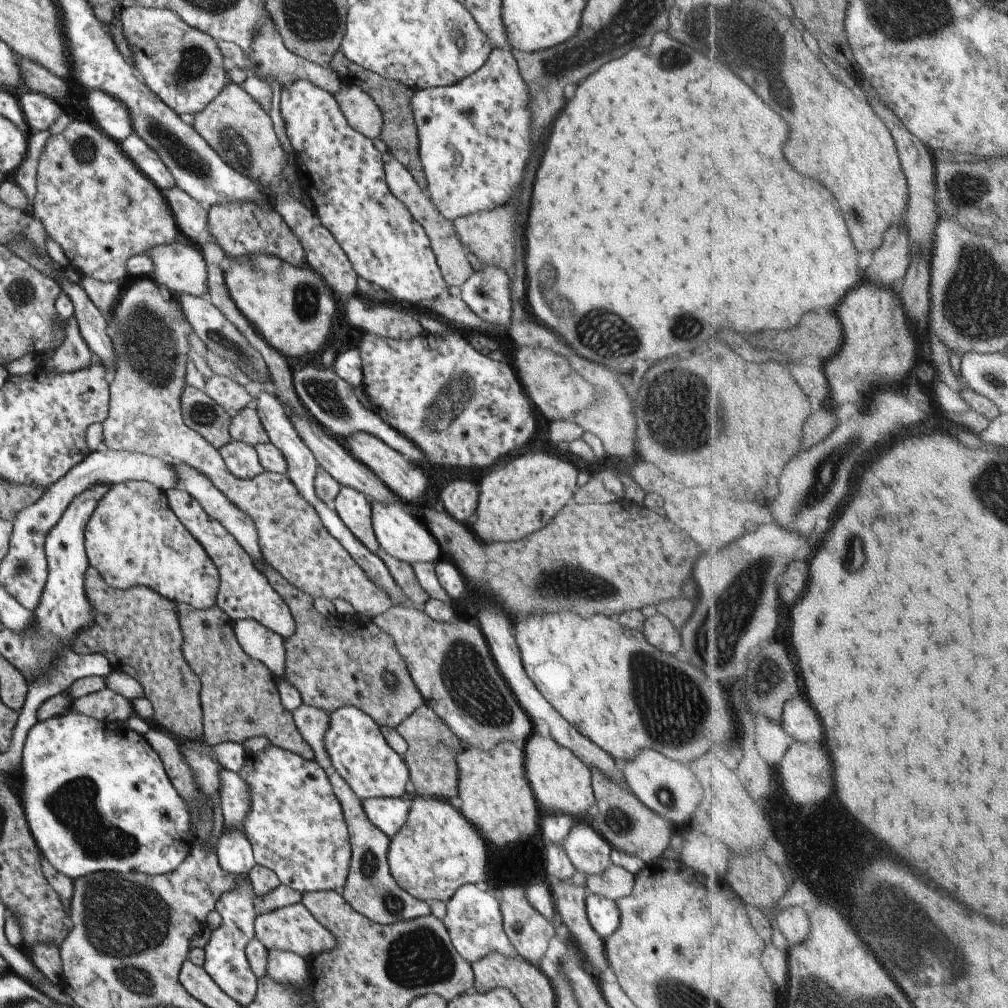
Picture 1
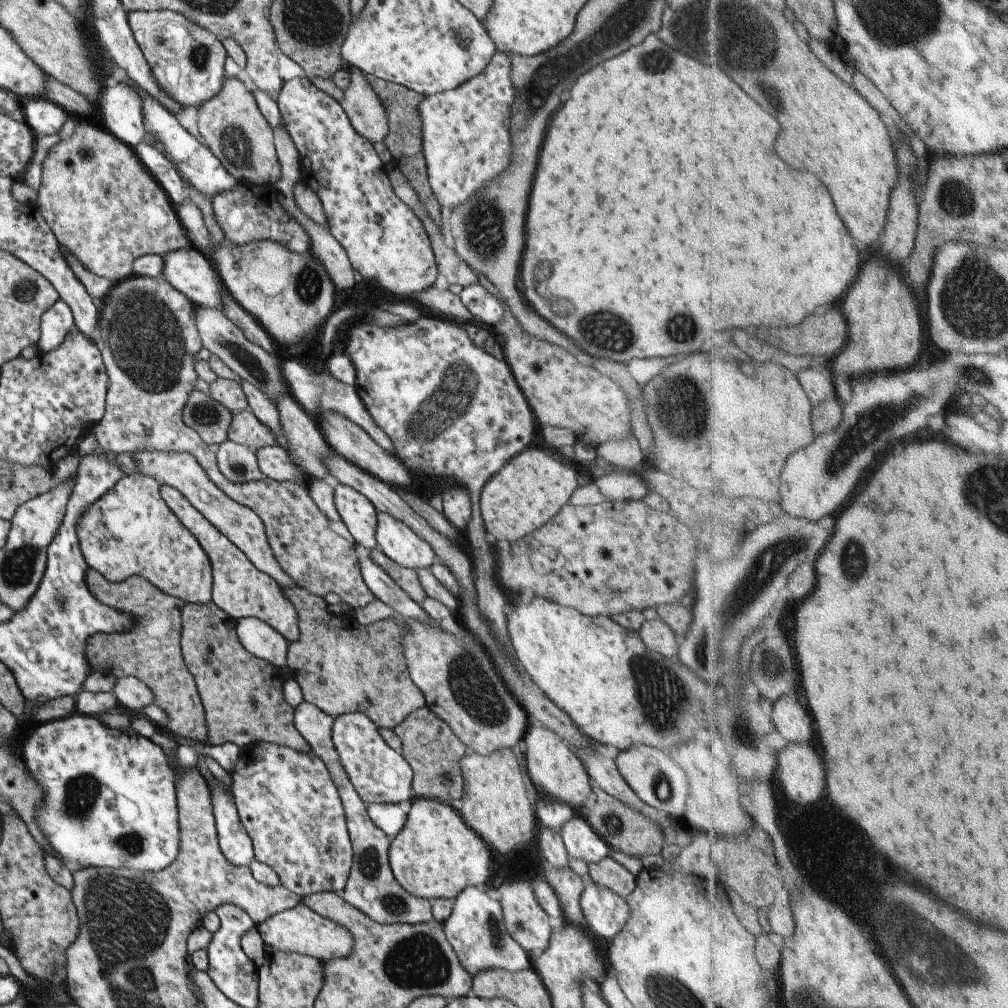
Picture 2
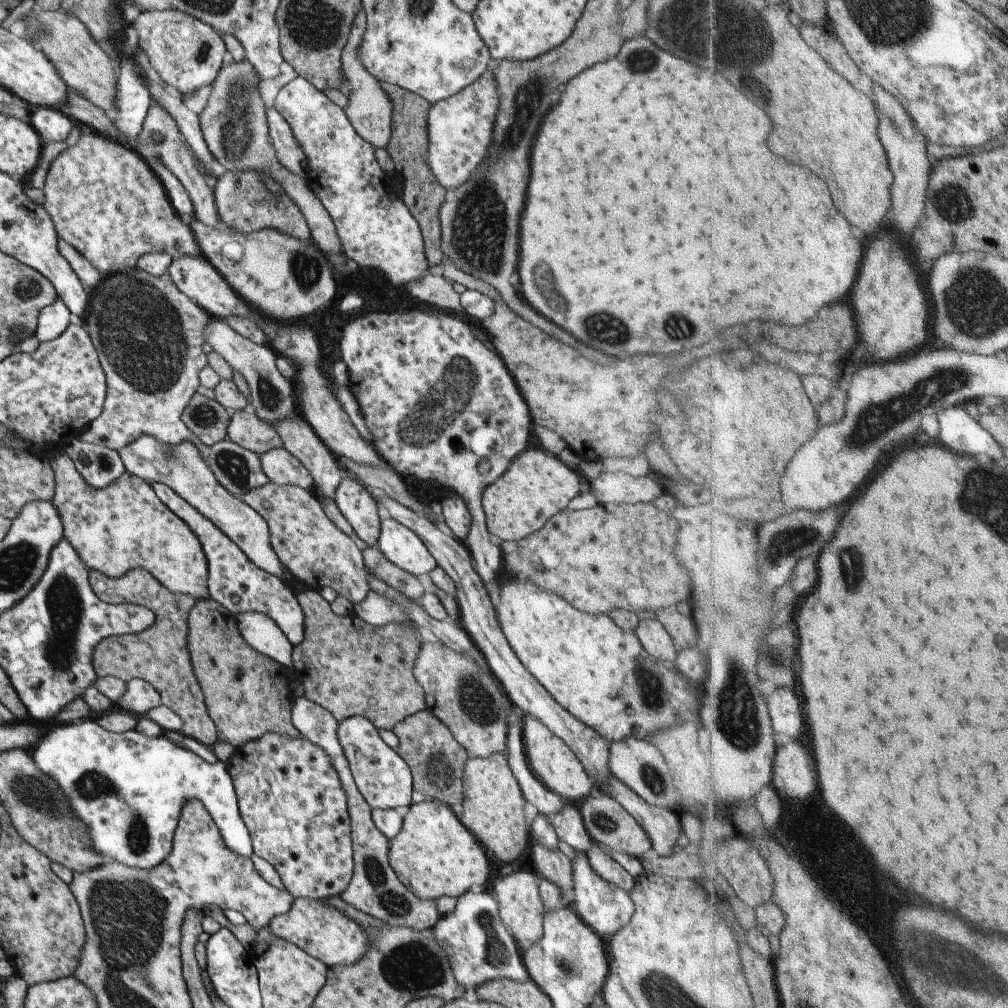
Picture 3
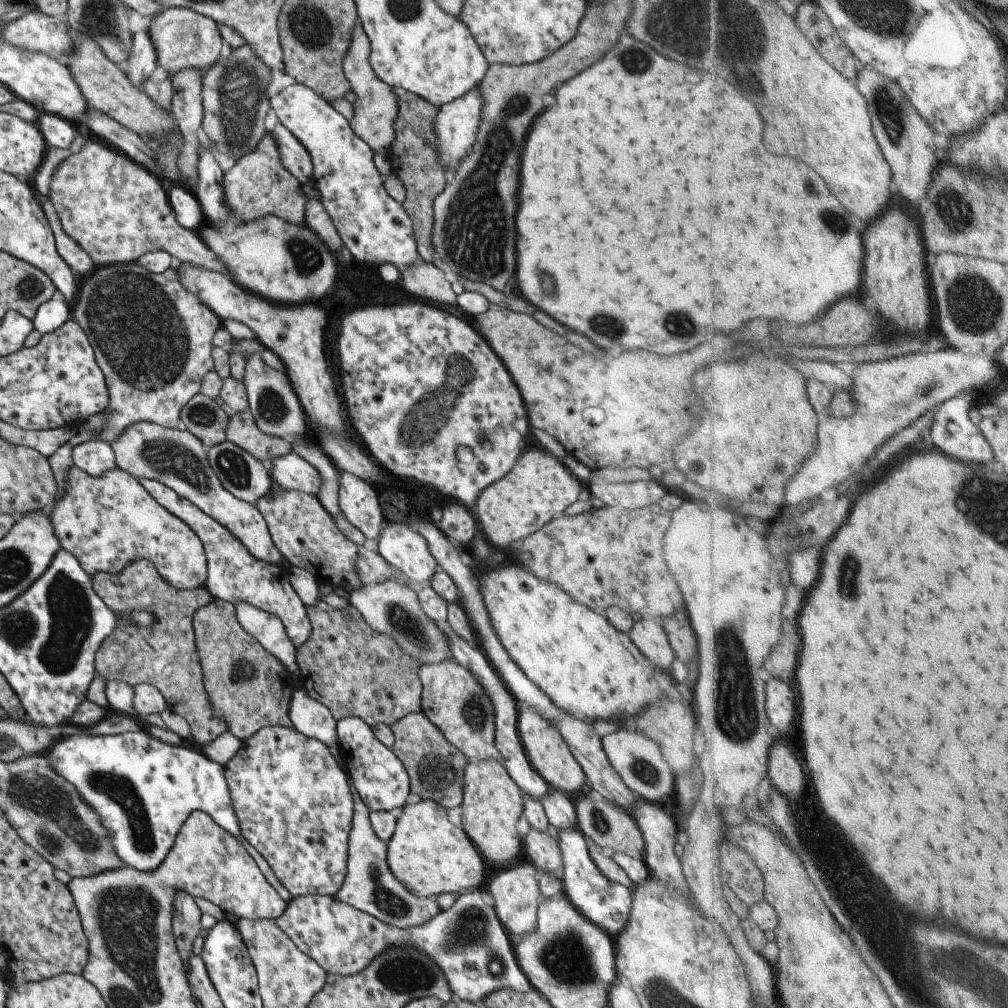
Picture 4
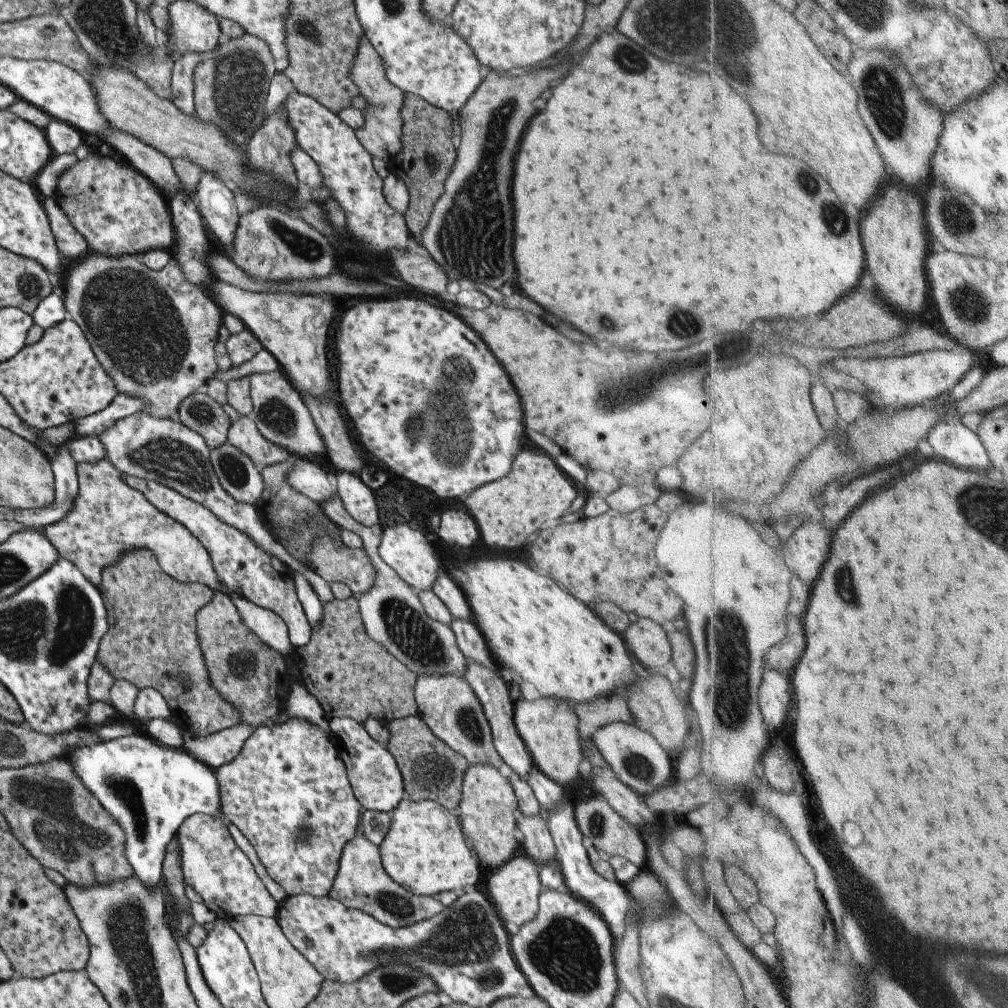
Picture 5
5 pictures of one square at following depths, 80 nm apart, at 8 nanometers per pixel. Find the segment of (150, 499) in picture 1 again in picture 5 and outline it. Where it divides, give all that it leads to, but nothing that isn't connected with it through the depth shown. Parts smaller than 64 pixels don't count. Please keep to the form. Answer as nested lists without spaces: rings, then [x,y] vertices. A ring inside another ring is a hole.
[[[107,460],[92,463],[76,463],[78,491],[71,510],[56,523],[45,525],[44,535],[49,544],[57,551],[59,558],[68,560],[95,587],[100,583],[103,567],[114,563],[124,552],[133,549],[149,549],[157,559],[161,570],[181,582],[196,582],[208,586],[212,592],[218,588],[218,578],[212,567],[209,555],[199,541],[177,521],[159,512],[147,499],[136,490],[129,488],[121,480],[121,474]]]

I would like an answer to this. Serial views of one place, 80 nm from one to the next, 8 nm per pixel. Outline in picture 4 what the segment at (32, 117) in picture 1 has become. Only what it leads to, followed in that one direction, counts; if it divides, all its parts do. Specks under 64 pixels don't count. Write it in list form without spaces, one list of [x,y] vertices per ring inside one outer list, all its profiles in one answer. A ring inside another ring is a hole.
[[[47,113],[39,115],[36,126],[46,146],[58,149],[68,149],[77,132],[64,118]]]

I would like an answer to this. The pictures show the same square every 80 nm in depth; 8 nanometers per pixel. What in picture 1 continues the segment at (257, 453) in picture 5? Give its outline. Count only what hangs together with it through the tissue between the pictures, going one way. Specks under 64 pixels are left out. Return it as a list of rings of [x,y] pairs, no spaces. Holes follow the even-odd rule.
[[[242,408],[231,416],[228,433],[234,441],[243,441],[252,447],[268,441],[266,432],[253,408]]]

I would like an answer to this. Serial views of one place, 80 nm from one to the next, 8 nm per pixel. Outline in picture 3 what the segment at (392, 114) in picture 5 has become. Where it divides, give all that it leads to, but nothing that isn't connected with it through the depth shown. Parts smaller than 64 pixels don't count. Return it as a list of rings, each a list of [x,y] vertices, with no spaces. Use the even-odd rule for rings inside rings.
[[[362,7],[356,12],[351,23],[346,43],[341,48],[339,61],[341,63],[342,76],[351,84],[347,106],[342,110],[351,123],[353,130],[366,140],[375,149],[384,149],[390,137],[390,118],[392,115],[392,102],[387,93],[380,87],[379,81],[373,78],[359,60],[359,46],[364,33],[364,12]]]

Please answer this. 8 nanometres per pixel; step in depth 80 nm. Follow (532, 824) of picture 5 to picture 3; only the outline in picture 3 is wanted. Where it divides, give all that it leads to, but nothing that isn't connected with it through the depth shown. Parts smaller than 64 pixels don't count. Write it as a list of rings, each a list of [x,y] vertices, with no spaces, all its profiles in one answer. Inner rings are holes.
[[[529,838],[531,847],[530,859],[535,864],[535,873],[551,882],[568,897],[568,906],[574,910],[572,904],[572,878],[570,860],[559,849],[548,849],[539,844],[534,838]]]

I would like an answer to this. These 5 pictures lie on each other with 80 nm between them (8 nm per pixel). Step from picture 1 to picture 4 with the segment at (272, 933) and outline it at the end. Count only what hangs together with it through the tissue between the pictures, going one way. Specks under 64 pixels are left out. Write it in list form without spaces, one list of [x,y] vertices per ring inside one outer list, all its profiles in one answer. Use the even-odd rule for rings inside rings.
[[[476,889],[473,892],[460,894],[453,901],[451,908],[440,910],[426,923],[406,929],[385,924],[374,919],[370,914],[330,896],[296,896],[286,902],[283,912],[274,921],[276,926],[287,935],[287,938],[303,954],[314,960],[327,975],[331,973],[346,977],[360,973],[376,955],[384,950],[390,947],[410,947],[429,957],[429,960],[440,968],[453,998],[473,1003],[482,1001],[488,993],[499,989],[513,989],[518,993],[526,993],[531,988],[526,976],[518,967],[512,950],[511,938],[499,922],[494,911],[492,896],[487,891]]]

